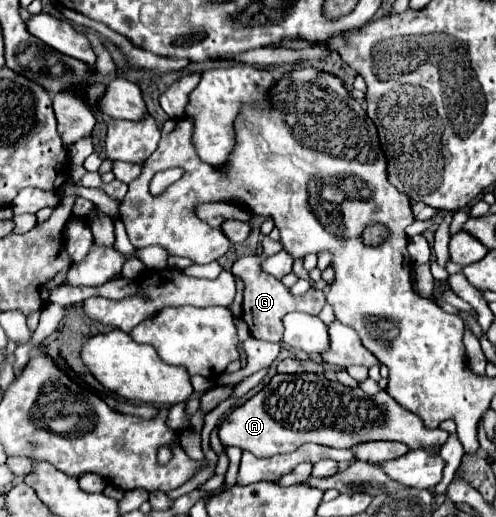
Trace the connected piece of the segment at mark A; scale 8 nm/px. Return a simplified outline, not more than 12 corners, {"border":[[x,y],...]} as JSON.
{"border":[[276,374],[220,424],[222,444],[258,458],[308,442],[396,440],[436,448],[386,390]]}

